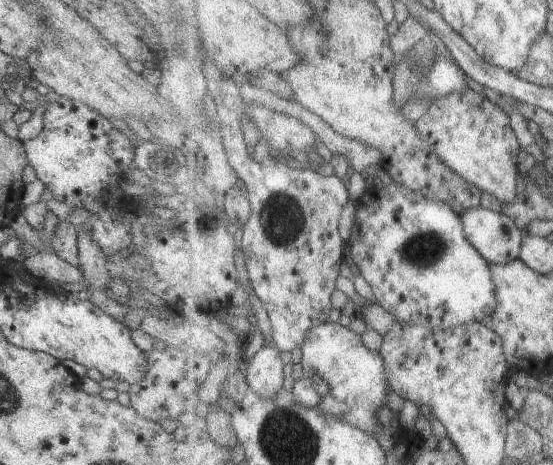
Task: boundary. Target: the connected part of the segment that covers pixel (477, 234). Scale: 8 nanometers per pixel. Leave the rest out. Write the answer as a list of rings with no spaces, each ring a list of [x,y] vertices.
[[[481,206],[469,210],[463,215],[463,219],[467,237],[492,264],[508,264],[521,258],[528,232],[518,225],[515,217],[508,216],[505,210],[495,213],[492,209]]]

